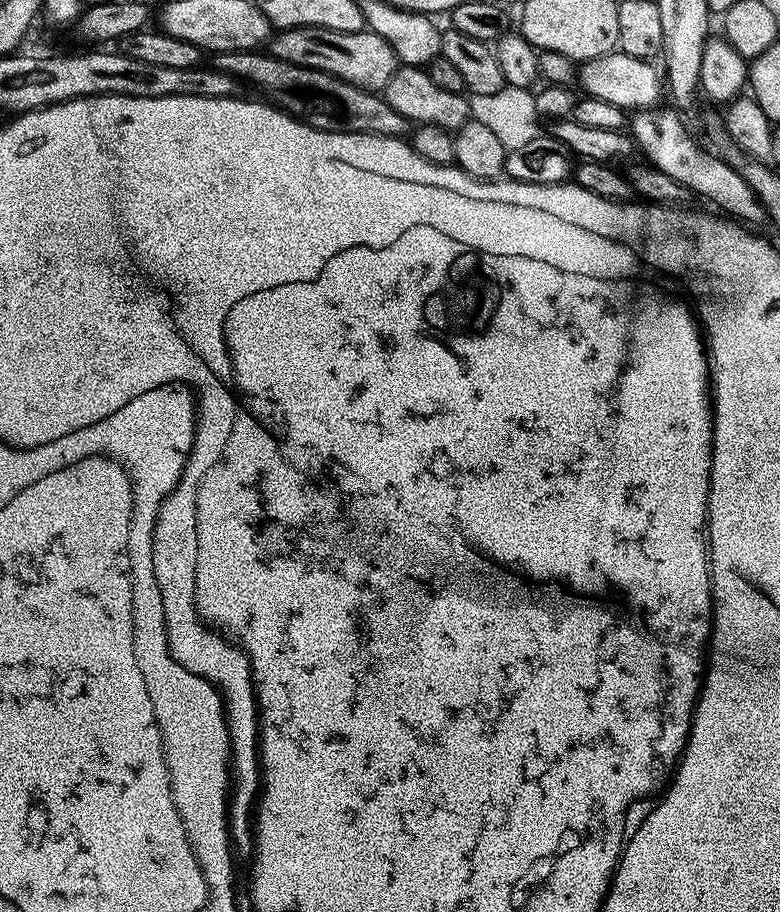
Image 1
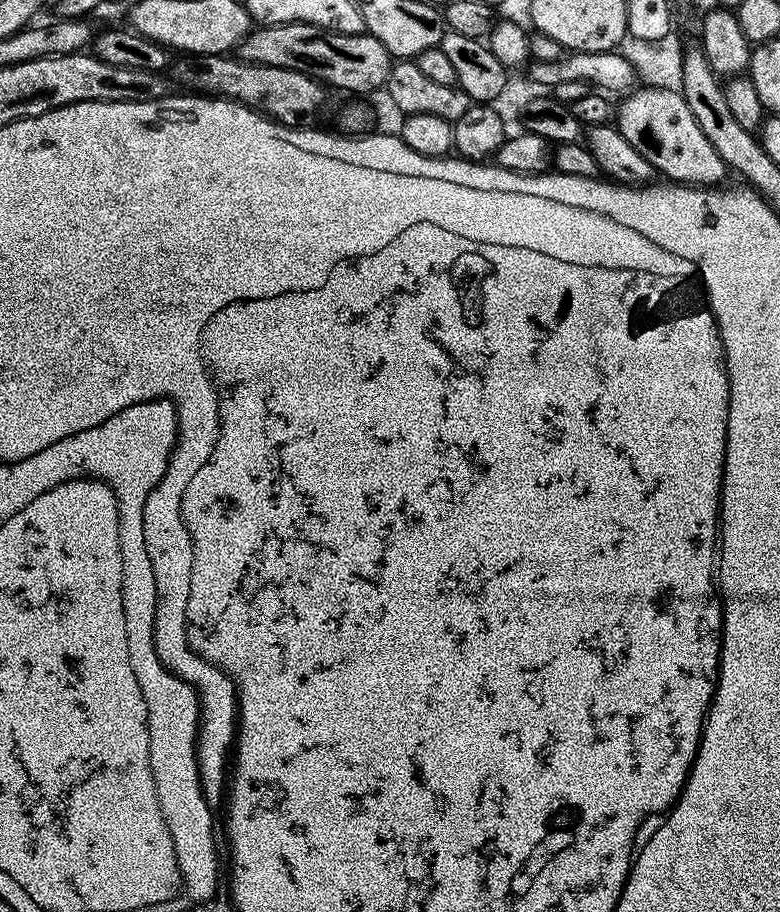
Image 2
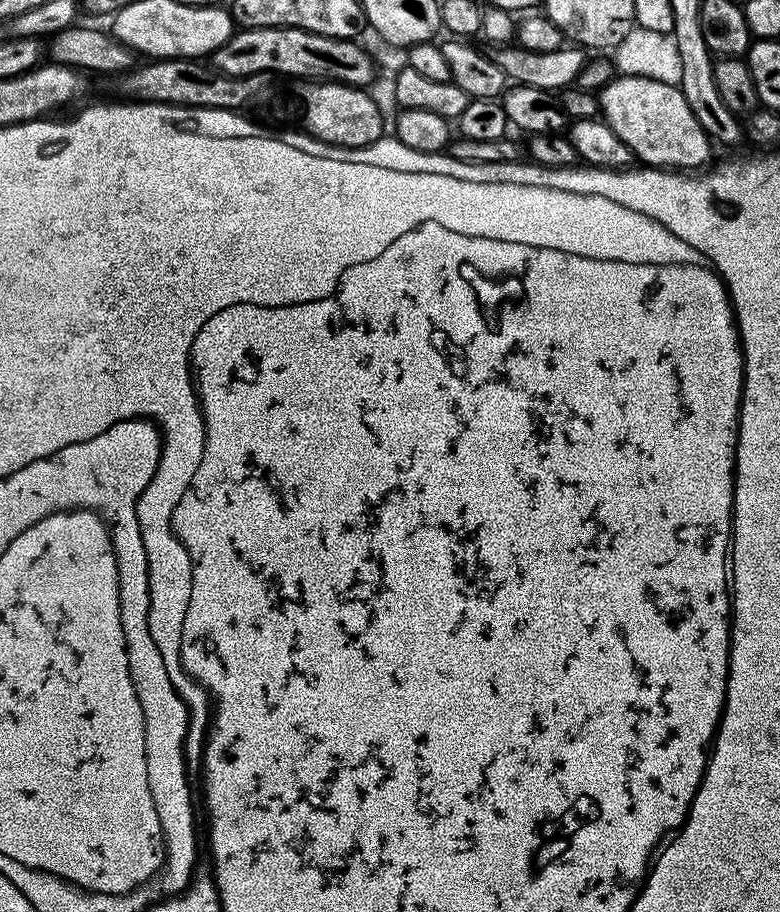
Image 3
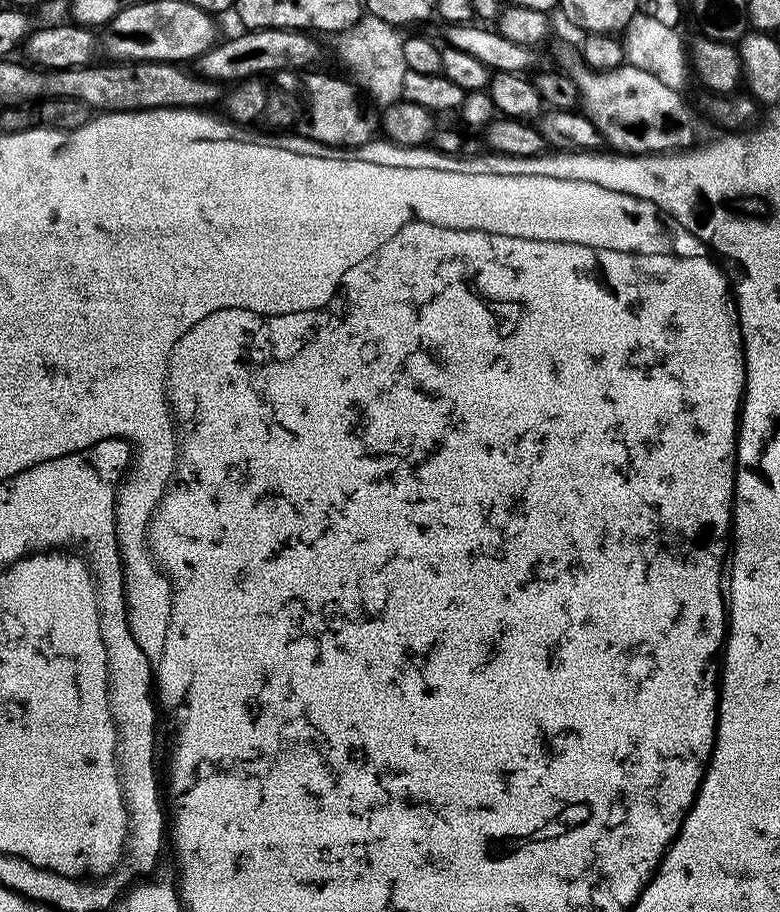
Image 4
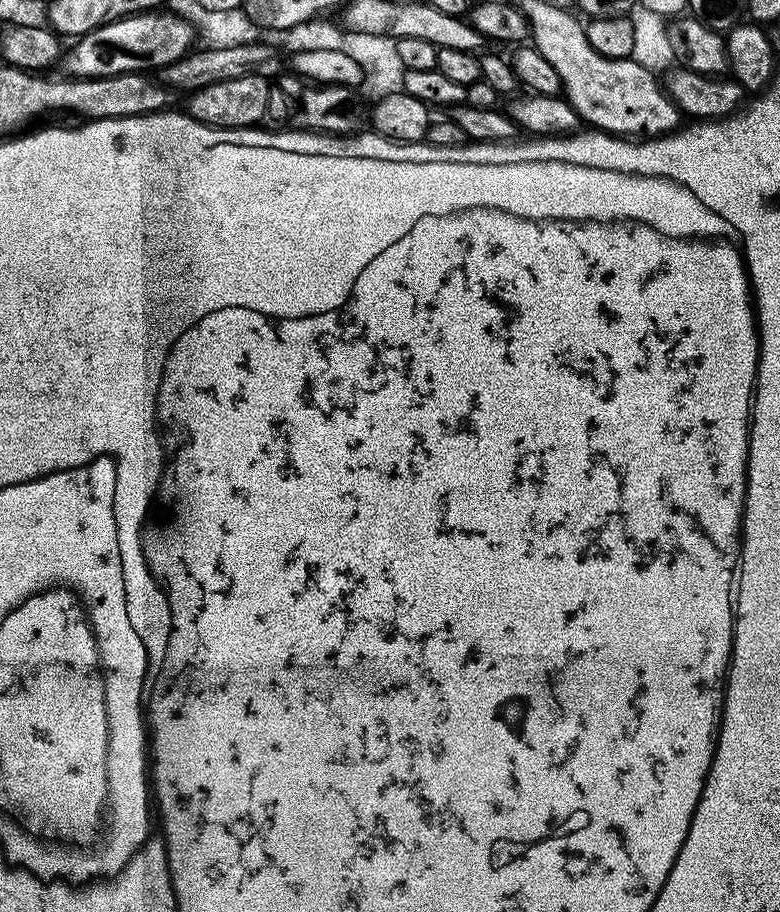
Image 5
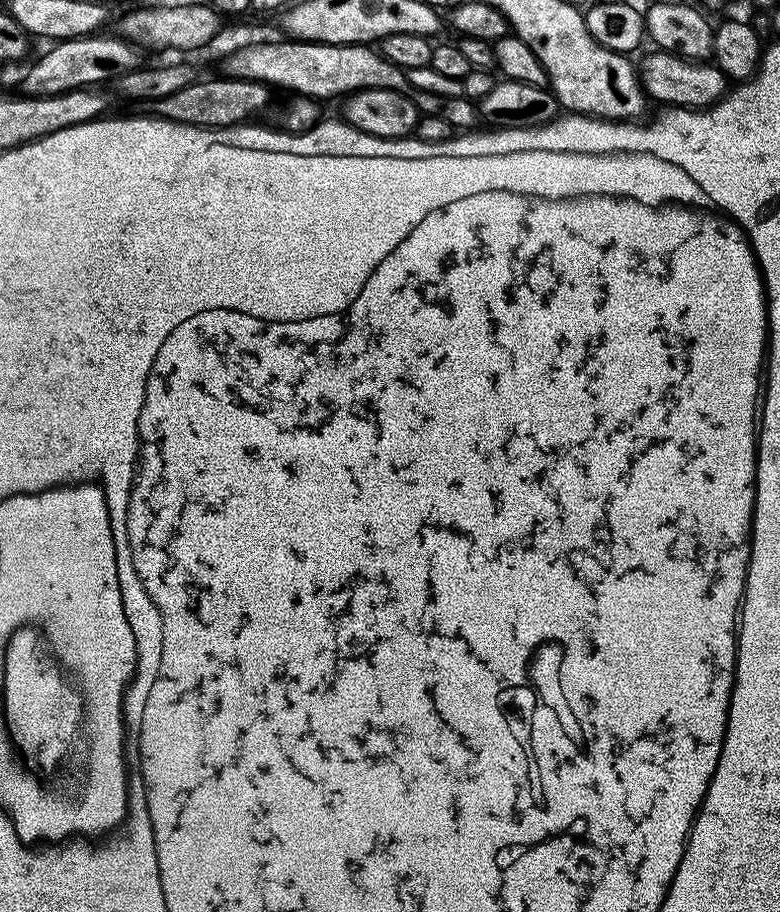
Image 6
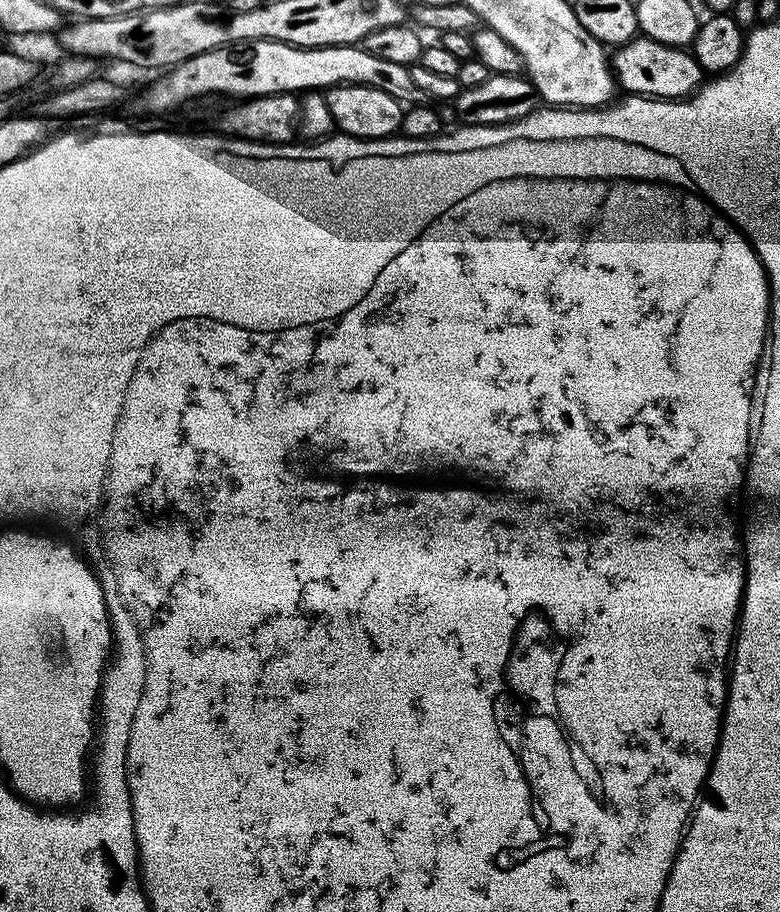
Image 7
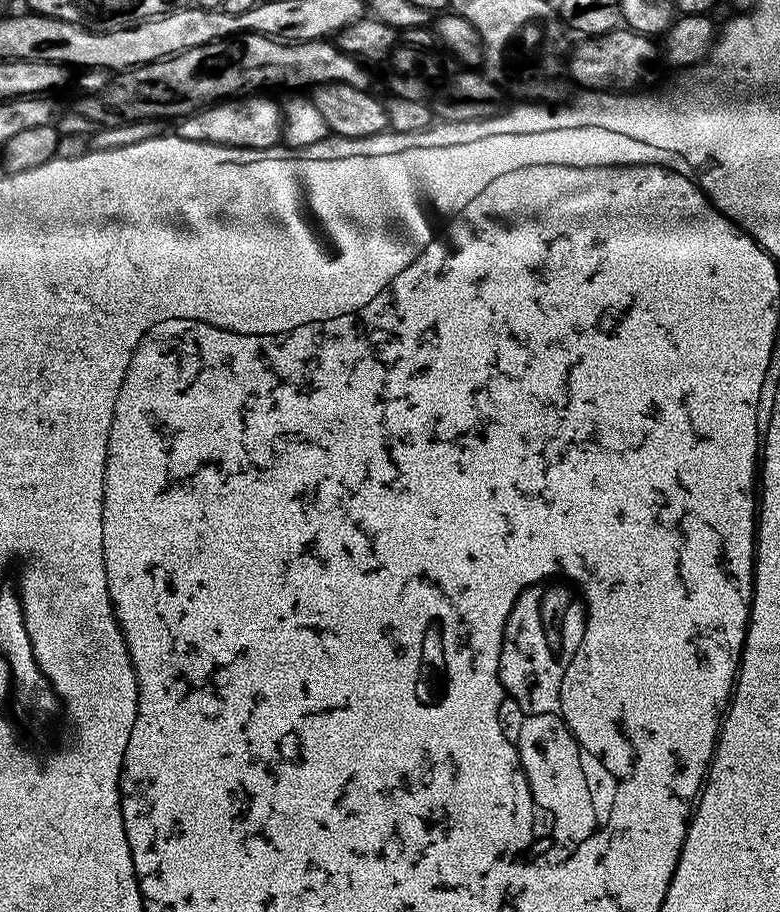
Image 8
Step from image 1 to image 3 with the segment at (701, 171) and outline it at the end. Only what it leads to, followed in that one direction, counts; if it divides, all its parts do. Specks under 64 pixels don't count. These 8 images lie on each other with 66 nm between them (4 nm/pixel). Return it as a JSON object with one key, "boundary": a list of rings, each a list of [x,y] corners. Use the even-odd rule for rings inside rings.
{"boundary":[[[620,74],[599,90],[598,112],[641,165],[665,170],[700,170],[712,156],[713,141],[702,130],[698,118],[694,118],[694,110],[690,110],[677,86]]]}

